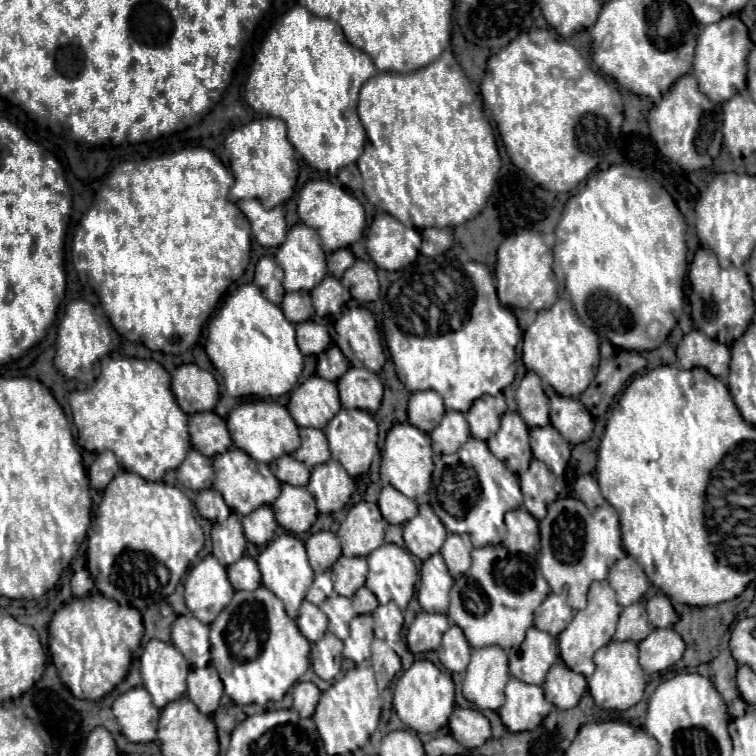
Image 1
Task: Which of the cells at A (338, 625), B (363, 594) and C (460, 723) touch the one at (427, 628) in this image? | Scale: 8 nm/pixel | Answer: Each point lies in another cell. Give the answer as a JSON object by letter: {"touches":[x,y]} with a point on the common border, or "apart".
{"A":"apart","B":"apart","C":"apart"}

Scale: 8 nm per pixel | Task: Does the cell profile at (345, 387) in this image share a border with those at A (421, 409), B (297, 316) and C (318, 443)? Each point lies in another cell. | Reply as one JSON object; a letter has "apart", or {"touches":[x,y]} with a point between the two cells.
{"A":"apart","B":"apart","C":"apart"}

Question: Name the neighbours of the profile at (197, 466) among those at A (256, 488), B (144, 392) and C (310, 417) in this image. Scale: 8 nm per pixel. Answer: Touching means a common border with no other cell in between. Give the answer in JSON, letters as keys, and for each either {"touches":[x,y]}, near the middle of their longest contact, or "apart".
{"A":{"touches":[213,471]},"B":{"touches":[184,459]},"C":"apart"}

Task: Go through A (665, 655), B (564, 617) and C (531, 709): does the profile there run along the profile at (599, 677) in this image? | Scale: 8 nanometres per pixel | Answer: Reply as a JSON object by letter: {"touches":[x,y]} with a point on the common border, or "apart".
{"A":{"touches":[639,662]},"B":"apart","C":"apart"}

